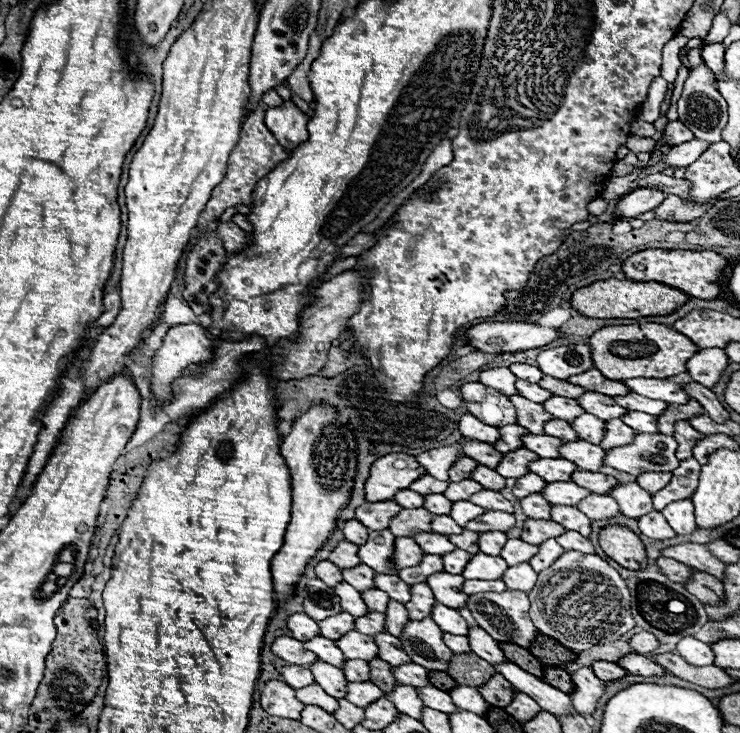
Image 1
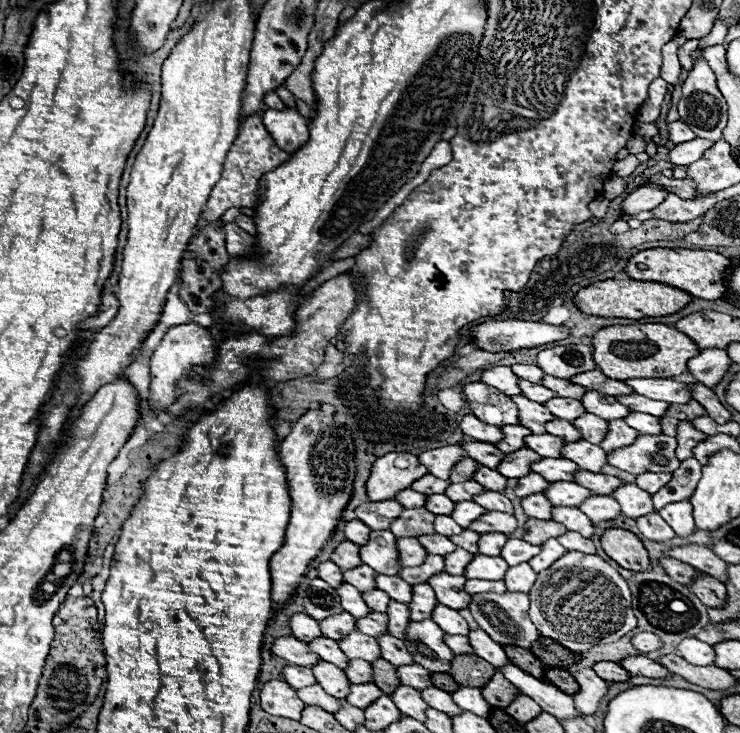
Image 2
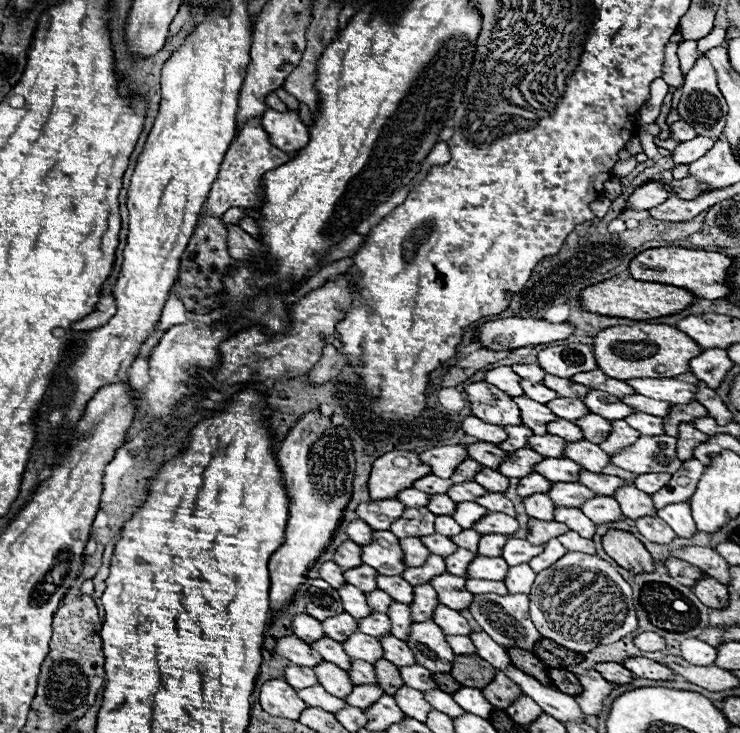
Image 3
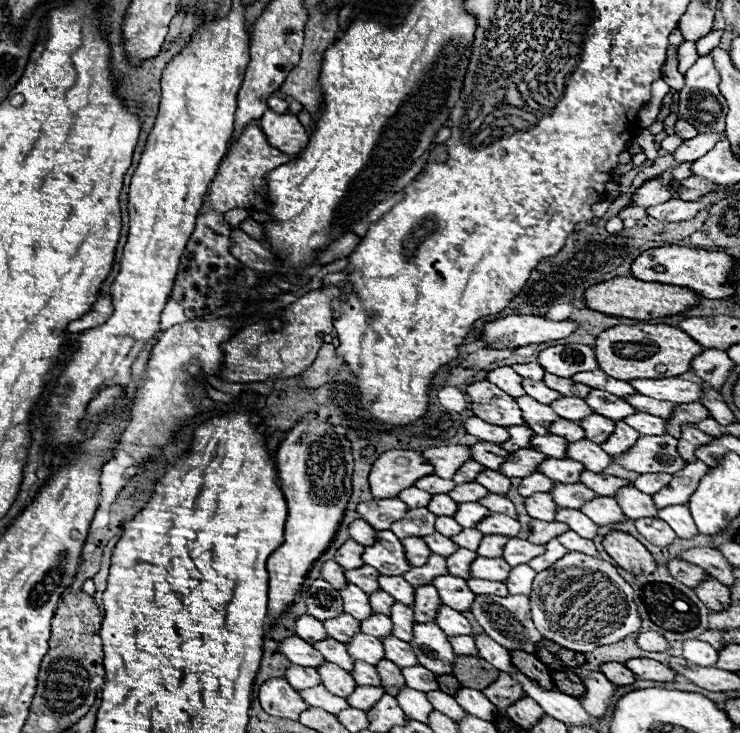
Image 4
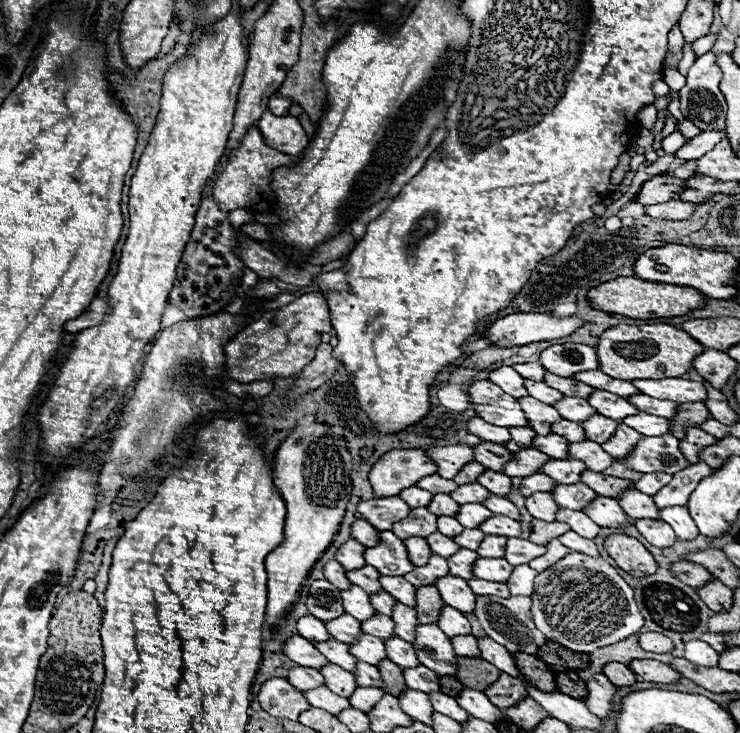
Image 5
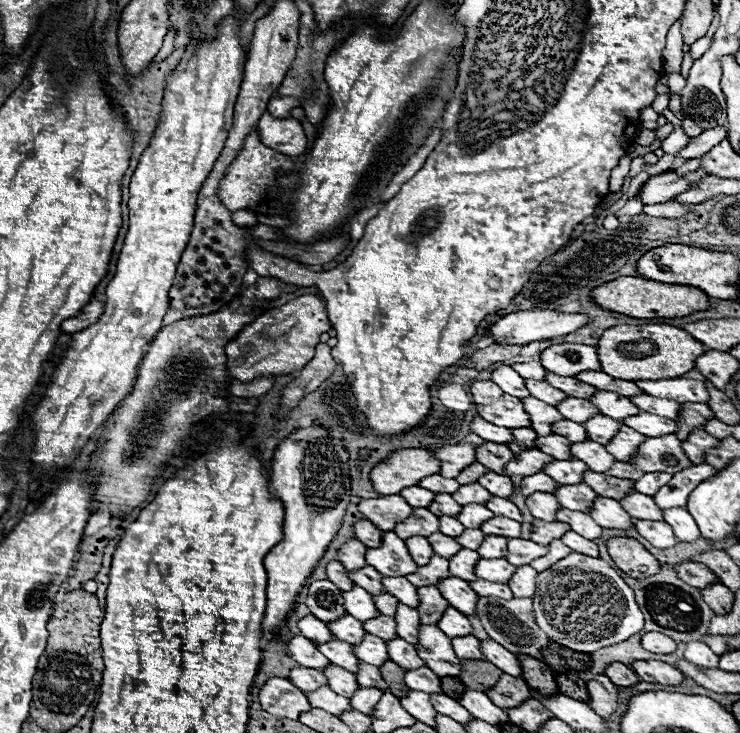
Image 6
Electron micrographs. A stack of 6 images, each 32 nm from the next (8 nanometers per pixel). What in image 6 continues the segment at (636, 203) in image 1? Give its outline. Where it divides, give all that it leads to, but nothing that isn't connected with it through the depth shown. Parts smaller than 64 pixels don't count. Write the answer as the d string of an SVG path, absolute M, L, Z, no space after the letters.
M702 170L690 172L688 176L676 176L674 172L656 174L642 186L640 198L644 204L660 204L660 202L674 200L674 196L682 194L684 190L688 190L694 182L698 182L704 176L708 174L704 174Z

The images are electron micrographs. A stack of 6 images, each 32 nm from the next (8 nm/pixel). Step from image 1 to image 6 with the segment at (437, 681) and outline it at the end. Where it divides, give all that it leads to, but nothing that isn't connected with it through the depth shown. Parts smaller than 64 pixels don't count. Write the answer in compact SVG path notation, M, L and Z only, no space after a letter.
M444 676L442 678L442 692L448 694L450 698L460 698L464 690L466 690L466 686L460 680L456 680L452 676Z

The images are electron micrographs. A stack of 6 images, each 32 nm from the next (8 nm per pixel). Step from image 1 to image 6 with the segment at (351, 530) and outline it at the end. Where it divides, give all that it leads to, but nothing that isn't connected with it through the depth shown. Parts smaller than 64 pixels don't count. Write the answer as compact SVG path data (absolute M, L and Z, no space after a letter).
M358 520L354 524L354 538L360 540L362 544L366 544L368 548L380 546L380 534L382 534L382 530L376 530L376 526L372 526L372 522L368 522L368 520Z

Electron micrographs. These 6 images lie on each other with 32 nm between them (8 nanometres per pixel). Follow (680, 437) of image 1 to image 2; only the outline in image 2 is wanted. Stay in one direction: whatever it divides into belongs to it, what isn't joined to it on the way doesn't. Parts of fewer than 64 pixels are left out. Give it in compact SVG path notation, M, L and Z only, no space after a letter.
M680 422L676 426L676 440L678 440L678 448L676 448L676 456L680 460L684 458L692 458L692 450L698 442L702 442L706 438L706 434L698 432L690 422Z

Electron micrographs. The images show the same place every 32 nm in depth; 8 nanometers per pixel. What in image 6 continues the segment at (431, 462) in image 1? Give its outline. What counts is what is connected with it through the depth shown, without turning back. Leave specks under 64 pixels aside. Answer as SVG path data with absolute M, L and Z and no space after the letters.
M454 444L454 446L442 446L430 450L436 460L440 460L440 474L444 478L456 478L456 474L468 466L468 462L474 462L476 446L472 444Z

